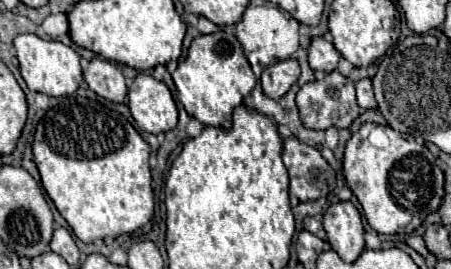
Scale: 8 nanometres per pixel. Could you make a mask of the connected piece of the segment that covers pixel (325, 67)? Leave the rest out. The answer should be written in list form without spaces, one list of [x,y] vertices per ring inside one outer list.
[[[313,38],[311,46],[309,46],[309,64],[313,70],[321,70],[325,74],[337,70],[337,62],[339,62],[341,54],[337,52],[337,48],[327,42],[325,38]]]

